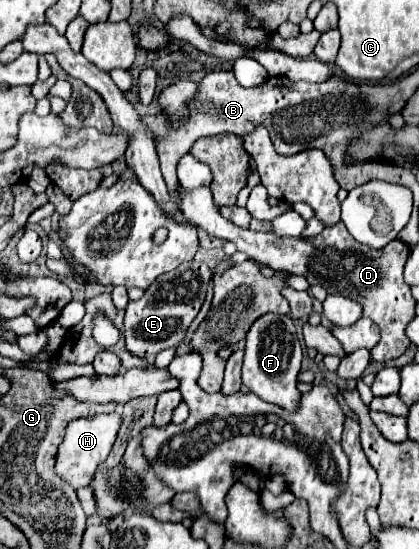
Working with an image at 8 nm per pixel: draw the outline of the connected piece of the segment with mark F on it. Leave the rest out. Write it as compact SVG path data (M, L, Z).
M266 313L258 317L246 333L242 383L268 403L276 403L288 411L296 409L300 401L300 391L296 389L296 379L300 373L302 349L296 335L296 327L290 315Z

